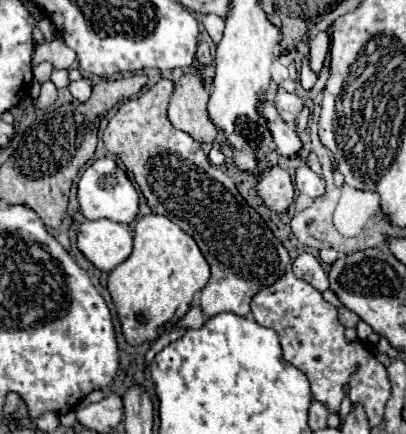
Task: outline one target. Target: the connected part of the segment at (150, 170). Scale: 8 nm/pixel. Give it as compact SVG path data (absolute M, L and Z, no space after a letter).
M161 78L147 92L123 102L115 112L115 116L109 120L103 132L103 142L105 142L105 148L111 154L115 154L125 164L125 168L133 174L153 214L167 216L183 232L187 232L201 248L205 260L211 266L211 278L201 290L201 300L199 300L201 310L209 318L219 312L233 312L239 316L247 316L251 296L259 292L259 288L273 284L275 280L279 280L279 276L285 274L285 266L289 264L289 254L285 246L267 228L263 218L245 202L245 198L235 188L233 180L221 168L209 162L209 158L201 150L201 144L193 140L189 134L179 132L171 126L167 118L167 110L173 90L174 82Z

